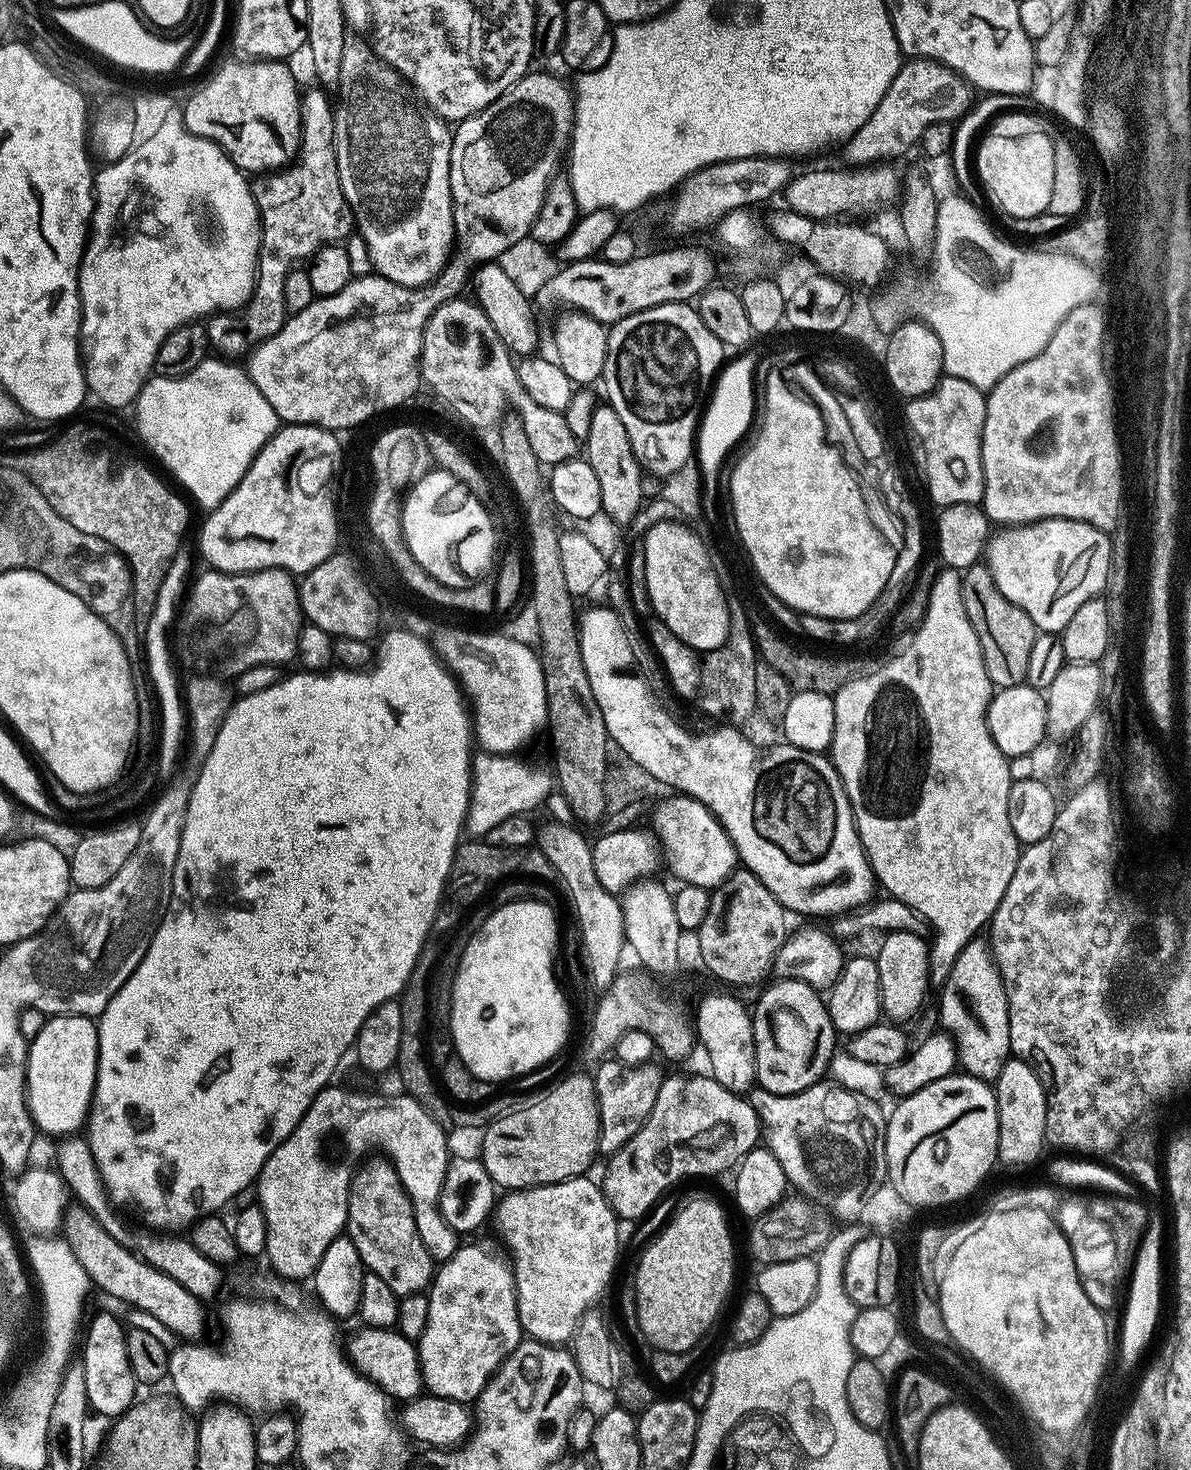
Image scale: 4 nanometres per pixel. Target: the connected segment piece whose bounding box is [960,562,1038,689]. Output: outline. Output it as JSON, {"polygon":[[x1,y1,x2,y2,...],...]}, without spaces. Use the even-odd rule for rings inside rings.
{"polygon":[[987,563,972,564,963,569,960,577,962,586,962,602,966,606,966,614,974,626,974,634,978,634,978,642,982,646,982,662,986,666,986,674,997,689,1013,688,1026,681,1026,665,1030,662,1030,650,1038,635,1034,622,998,586,994,574]]}

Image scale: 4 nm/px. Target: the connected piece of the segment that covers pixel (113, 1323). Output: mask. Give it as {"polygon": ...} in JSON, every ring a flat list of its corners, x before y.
{"polygon":[[100,1312,89,1324,87,1321,86,1331,82,1336,87,1407,92,1412,101,1412,104,1416,112,1416,111,1418,123,1416,137,1399,138,1381,130,1370,130,1358,126,1354,126,1328,122,1320,121,1324,114,1313]]}

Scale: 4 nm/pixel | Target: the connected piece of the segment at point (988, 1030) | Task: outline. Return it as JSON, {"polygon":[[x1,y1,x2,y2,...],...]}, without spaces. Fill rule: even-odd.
{"polygon":[[984,938,972,940,958,954,958,962,954,962,954,970,950,970,948,981,939,989,940,992,940,1020,943,1031,951,1036,956,1043,958,1064,969,1076,977,1076,980,1080,995,1082,1002,1066,1012,1056,1010,1046,1010,1014,1008,1013,1008,999,1004,989,1004,979,1000,973,996,959,992,957,989,941]]}

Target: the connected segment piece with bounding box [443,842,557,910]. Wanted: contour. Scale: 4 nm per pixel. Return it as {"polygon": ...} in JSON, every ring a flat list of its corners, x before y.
{"polygon":[[468,842,461,843,456,850,456,857,452,863,452,872,448,875,448,886,444,889,443,903,448,904,452,908,459,908,460,910,468,910,472,908,468,900,472,901,474,905,476,901,472,896,480,900,476,895,479,892,482,897,489,891,491,884,499,882,503,876,517,876,519,877,524,869,528,868,523,875,528,878,538,878,540,880,557,879,554,866,550,862,550,858,546,858,546,854,536,846,529,846,526,848,503,848,502,846,494,846,487,842,472,842,476,844,468,844]]}

